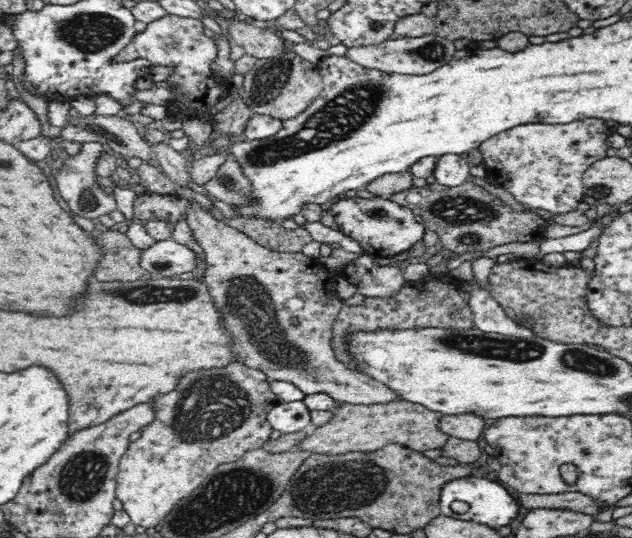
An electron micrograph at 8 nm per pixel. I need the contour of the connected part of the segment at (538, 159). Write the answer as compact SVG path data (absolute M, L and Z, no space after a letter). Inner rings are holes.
M600 119L554 127L528 123L486 139L477 149L483 156L487 177L512 193L516 201L528 208L546 209L560 215L576 210L578 203L583 201L583 173L595 161L605 159L606 137L612 131Z

